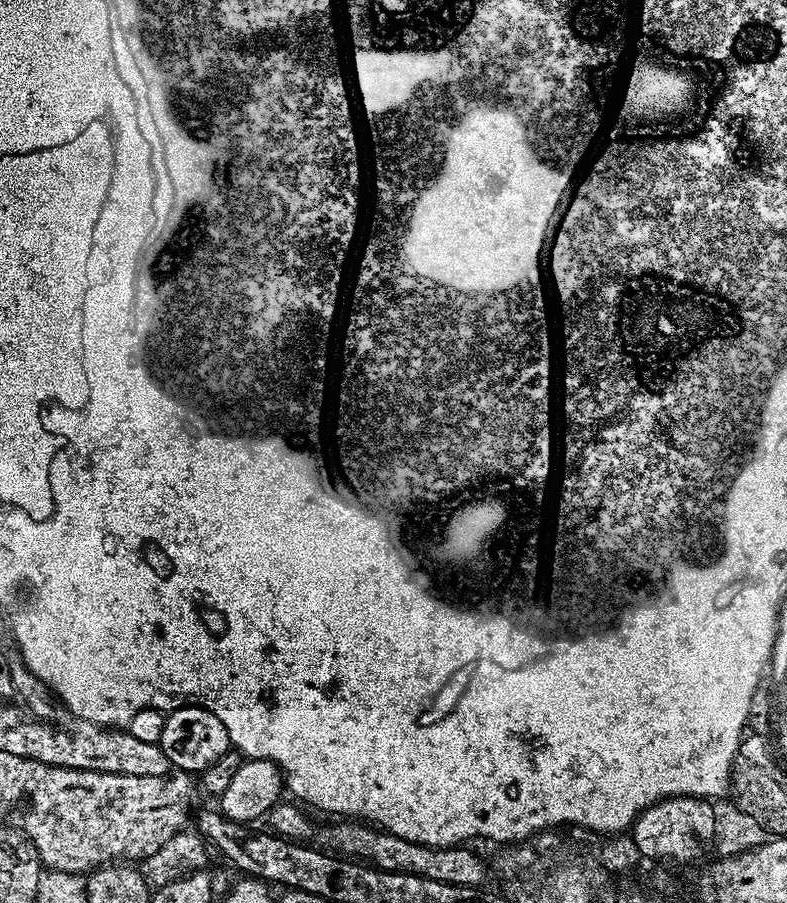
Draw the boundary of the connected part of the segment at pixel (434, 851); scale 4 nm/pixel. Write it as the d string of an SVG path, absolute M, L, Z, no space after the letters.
M340 820L334 826L317 827L314 842L321 849L333 850L345 857L370 863L379 871L410 873L430 878L432 881L442 881L444 884L481 887L486 876L490 874L485 859L483 862L466 846L427 847L356 820Z

